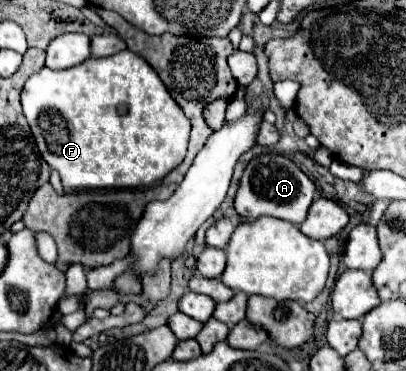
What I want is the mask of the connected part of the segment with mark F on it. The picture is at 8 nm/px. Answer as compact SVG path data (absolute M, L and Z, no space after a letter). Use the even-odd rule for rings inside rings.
M121 50L109 58L87 58L83 64L61 72L43 68L25 82L21 104L43 160L59 172L67 192L151 186L181 164L187 152L189 118L177 108L153 68L131 50Z

